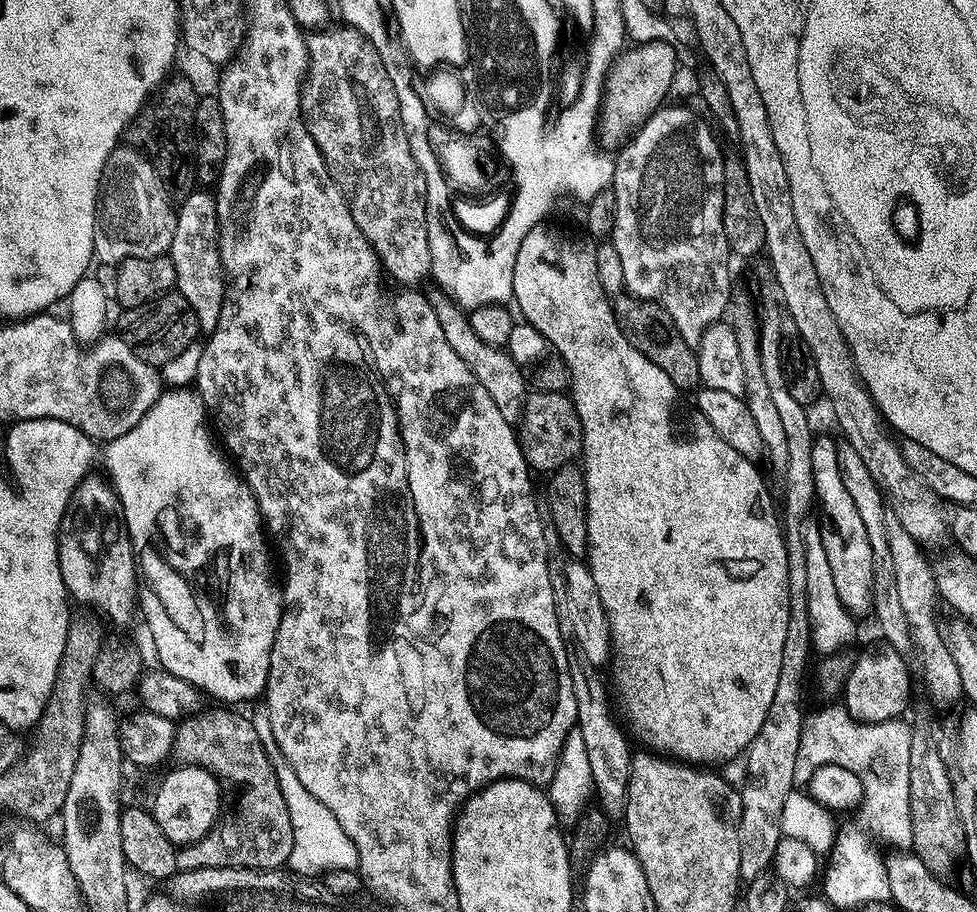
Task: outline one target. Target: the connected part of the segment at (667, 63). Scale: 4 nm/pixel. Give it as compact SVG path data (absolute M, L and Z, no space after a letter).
M652 41L623 49L613 59L604 79L598 113L598 144L601 149L620 150L634 133L665 103L676 76L675 47L666 41Z

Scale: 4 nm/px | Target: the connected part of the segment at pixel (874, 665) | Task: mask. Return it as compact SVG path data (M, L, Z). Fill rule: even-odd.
M881 643L881 648L872 648L855 657L852 673L842 693L843 707L862 724L881 724L887 720L903 717L904 707L912 696L912 680L908 677L908 664L903 660L901 649Z

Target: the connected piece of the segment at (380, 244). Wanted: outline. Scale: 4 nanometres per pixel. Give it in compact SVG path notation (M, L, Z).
M324 26L313 31L307 37L308 44L308 71L300 90L300 113L304 119L306 130L310 138L318 146L322 158L328 167L328 173L334 178L334 182L342 190L344 197L348 199L350 210L354 214L354 222L358 222L358 230L371 242L372 248L376 251L376 257L380 259L383 271L388 272L397 280L400 286L416 286L423 276L427 277L432 270L432 259L430 258L430 242L428 241L428 219L426 218L426 178L410 150L410 142L406 138L404 123L400 117L400 103L398 94L394 90L394 82L382 62L380 52L358 29L351 26Z

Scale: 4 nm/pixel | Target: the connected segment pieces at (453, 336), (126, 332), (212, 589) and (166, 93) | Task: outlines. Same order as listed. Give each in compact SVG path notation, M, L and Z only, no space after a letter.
M432 286L432 289L427 289L426 295L434 314L438 314L442 334L446 334L446 342L450 342L454 354L458 354L458 358L462 358L462 362L470 366L474 378L478 378L478 382L482 382L482 386L486 389L486 394L494 398L494 406L498 406L502 418L506 418L506 422L510 425L519 425L524 404L530 395L529 381L527 379L524 381L524 376L520 373L523 372L521 365L516 364L511 354L503 347L487 344L482 338L478 338L469 320L469 313L443 288Z
M178 291L164 293L156 300L148 304L143 304L141 308L125 308L119 313L120 329L118 335L142 358L142 362L157 366L170 362L172 358L177 358L186 346L190 346L198 340L201 335L200 327L196 321L194 310L190 310L190 302L182 298Z
M173 387L171 390L161 391L154 406L150 406L150 410L142 418L142 422L134 426L134 430L122 434L122 438L107 441L109 472L107 475L124 504L124 521L128 527L128 537L132 539L133 552L140 551L145 572L148 572L148 580L152 582L151 595L160 593L160 604L148 604L144 610L144 620L148 623L148 632L152 635L156 656L160 659L159 667L192 684L204 696L205 694L213 696L216 699L213 701L223 702L228 706L240 706L236 704L242 703L243 700L252 700L255 696L263 697L264 689L268 686L270 650L274 646L274 638L278 634L278 626L284 613L284 597L281 585L277 581L276 584L272 581L272 564L268 561L268 544L264 541L266 525L262 519L260 501L242 479L241 473L226 459L225 453L212 445L207 427L209 428L206 423L204 399L199 392L191 387Z
M169 75L150 99L140 109L139 116L132 121L126 132L129 145L135 146L151 160L161 180L173 193L189 191L194 180L193 153L196 150L196 101L198 91L184 76Z

